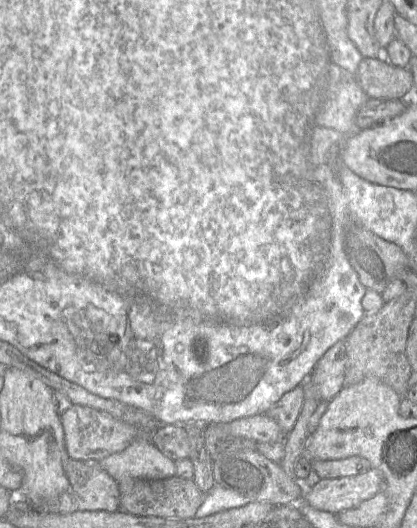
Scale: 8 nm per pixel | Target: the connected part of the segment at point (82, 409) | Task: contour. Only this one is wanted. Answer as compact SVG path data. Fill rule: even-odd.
M73 404L60 416L64 430L66 451L71 459L101 460L127 448L137 438L150 441L151 434L141 433L136 427L111 415L87 406Z

